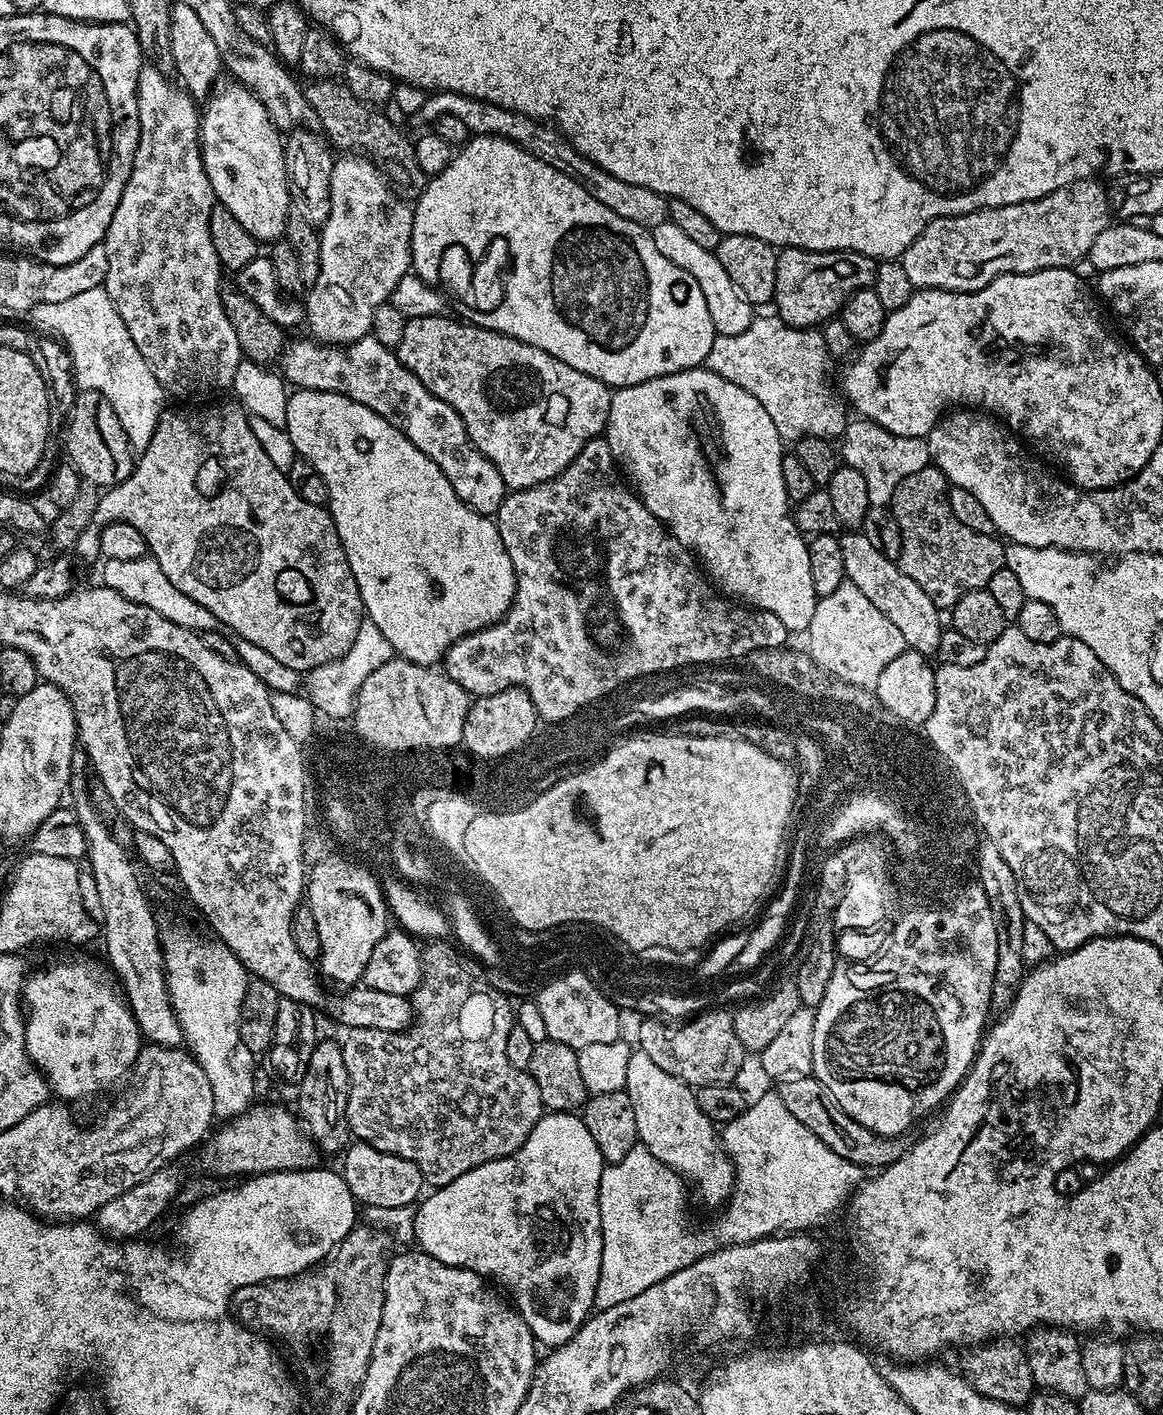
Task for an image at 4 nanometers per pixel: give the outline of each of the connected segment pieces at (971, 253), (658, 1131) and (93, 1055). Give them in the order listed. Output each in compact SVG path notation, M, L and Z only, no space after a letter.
M1096 178L1079 180L1037 200L934 218L902 257L913 289L973 292L997 276L1076 266L1110 223L1110 192L1100 182Z
M639 1050L633 1051L630 1063L626 1066L626 1086L624 1091L628 1093L630 1098L630 1106L634 1106L634 1126L636 1127L636 1139L639 1143L646 1146L646 1150L650 1150L650 1154L654 1154L654 1158L658 1158L658 1162L662 1162L666 1166L670 1166L675 1172L680 1173L685 1181L696 1183L696 1192L700 1195L700 1200L704 1204L709 1204L710 1207L719 1209L721 1206L728 1203L728 1198L732 1194L732 1188L736 1184L736 1169L732 1167L732 1160L725 1152L722 1151L721 1141L718 1139L717 1125L713 1124L710 1118L706 1118L706 1114L702 1114L702 1109L696 1101L696 1093L687 1084L683 1084L678 1078L674 1078L670 1074L666 1074L666 1070L662 1070L662 1066L657 1066L650 1058L650 1054Z
M64 960L49 972L36 972L33 976L31 973L22 989L22 1000L26 1005L24 1050L31 1063L42 1069L49 1089L57 1092L61 1096L57 1097L64 1102L96 1096L114 1087L120 1079L123 1081L136 1065L142 1047L140 1027L136 1025L132 1010L118 991L109 969L101 964L92 960Z

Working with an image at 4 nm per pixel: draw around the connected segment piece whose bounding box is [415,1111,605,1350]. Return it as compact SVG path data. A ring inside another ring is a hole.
M545 1111L540 1121L534 1126L534 1130L530 1130L526 1142L522 1142L522 1146L517 1152L503 1156L500 1160L491 1160L482 1166L474 1166L474 1170L462 1174L462 1178L454 1178L454 1182L429 1191L419 1201L415 1243L418 1245L419 1251L438 1258L438 1262L446 1262L446 1266L474 1270L480 1276L499 1285L510 1297L511 1303L526 1322L526 1326L530 1326L532 1335L536 1337L537 1341L541 1345L549 1344L547 1347L555 1350L561 1344L570 1342L578 1334L580 1327L588 1321L596 1303L598 1278L602 1266L602 1222L598 1214L598 1186L604 1173L604 1166L605 1162L598 1150L598 1142L594 1142L590 1130L586 1130L583 1119L576 1112Z

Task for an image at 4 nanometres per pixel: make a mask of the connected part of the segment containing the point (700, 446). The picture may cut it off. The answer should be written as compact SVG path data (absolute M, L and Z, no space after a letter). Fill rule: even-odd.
M704 366L687 368L685 372L675 372L669 376L659 376L629 388L617 388L613 391L610 402L606 439L612 451L613 460L616 461L621 473L626 477L627 483L631 485L636 495L640 497L640 501L646 506L646 510L650 510L650 514L654 514L654 518L658 518L664 523L664 527L671 532L672 537L692 553L693 557L702 565L703 571L710 577L711 583L725 597L736 602L743 602L753 608L761 608L763 612L772 612L774 618L779 618L782 626L788 628L789 633L807 633L810 618L814 618L818 599L814 590L814 582L810 582L808 540L804 533L796 527L793 513L790 511L786 485L782 483L782 458L786 454L785 445L780 439L778 430L774 430L774 422L770 422L770 414L766 414L762 402L758 402L758 398L754 398L754 394L746 394L746 390L742 390L742 386L734 386L734 382L726 382L726 378L708 371Z

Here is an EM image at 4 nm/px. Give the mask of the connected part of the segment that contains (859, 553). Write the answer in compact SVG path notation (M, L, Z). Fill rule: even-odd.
M852 530L841 535L840 545L847 583L858 586L858 590L862 590L862 594L866 594L866 598L870 598L870 602L874 602L874 606L878 606L878 610L882 610L882 614L886 614L886 618L890 618L890 622L898 626L898 631L909 649L918 651L927 658L935 657L942 631L942 612L934 606L934 602L930 602L926 590L922 590L922 586L918 586L914 578L906 575L897 561L886 558L886 554L879 552L864 537L863 532Z

